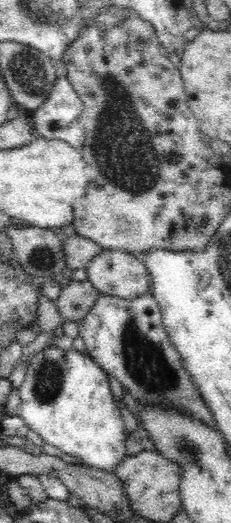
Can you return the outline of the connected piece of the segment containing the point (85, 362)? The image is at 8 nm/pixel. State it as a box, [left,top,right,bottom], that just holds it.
[19,347,128,472]

